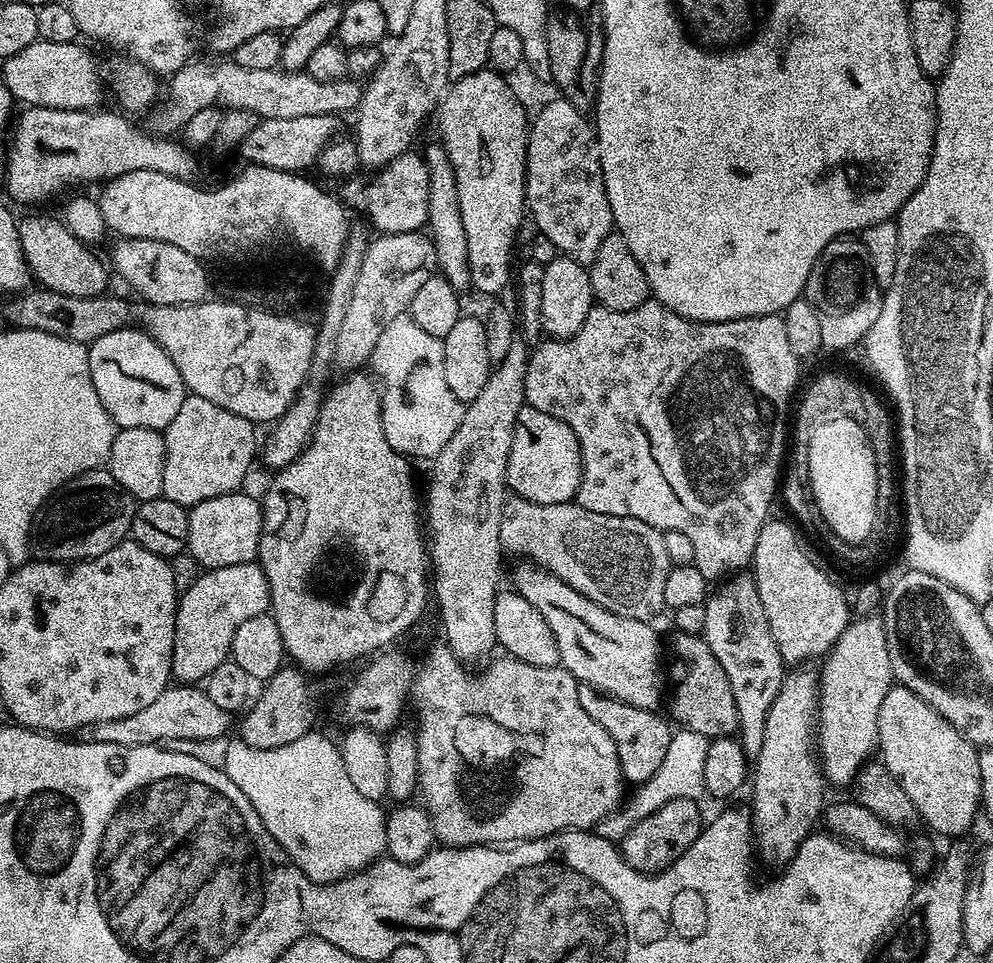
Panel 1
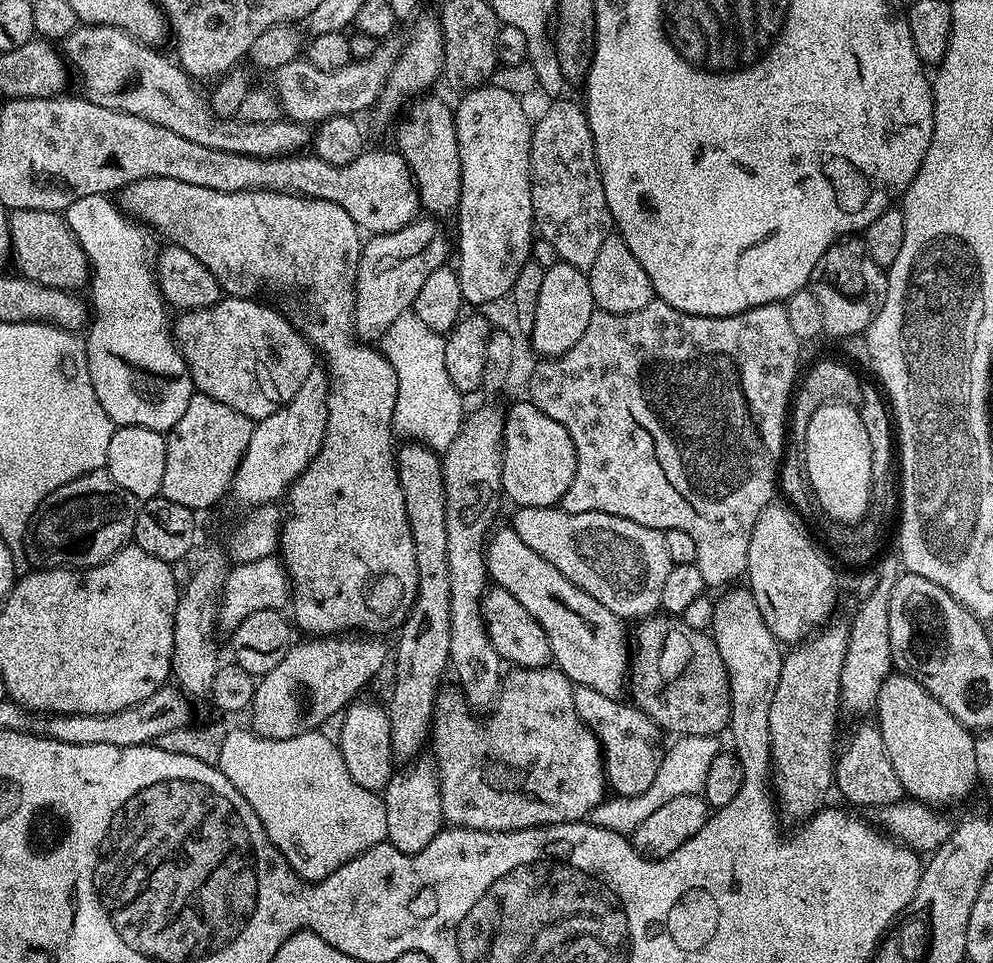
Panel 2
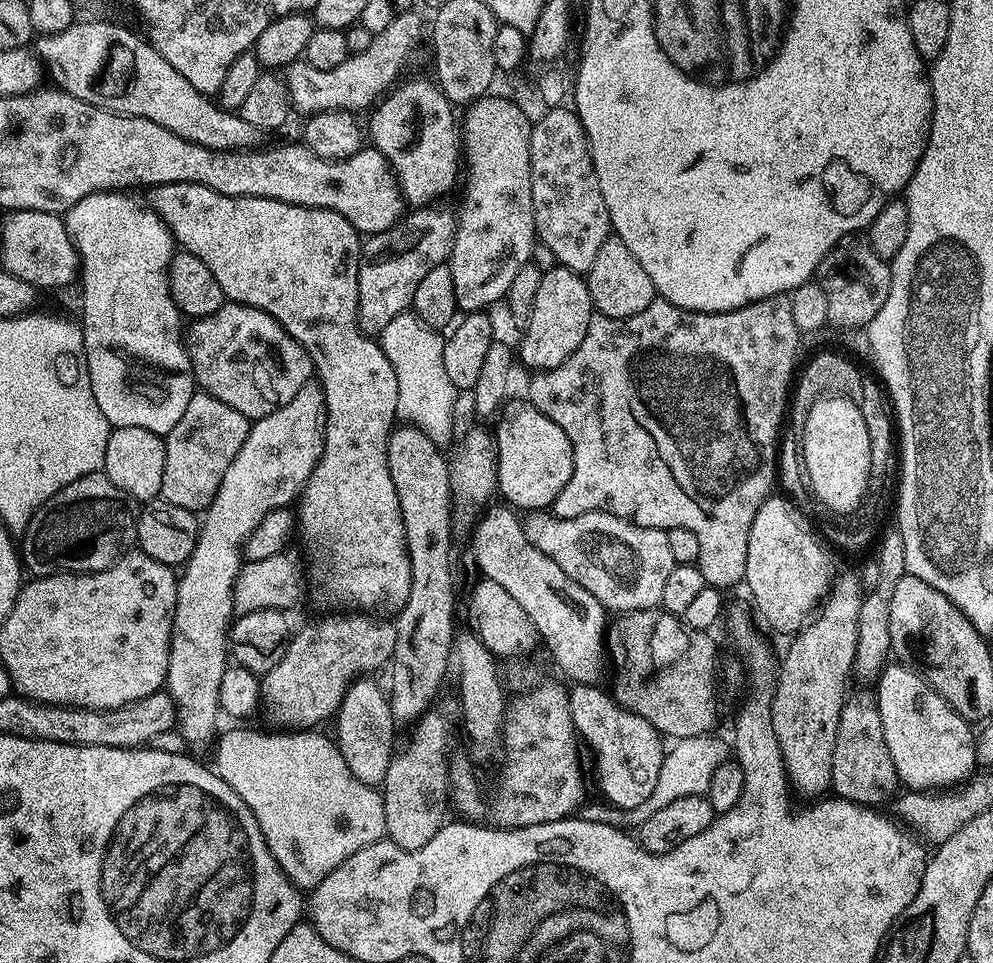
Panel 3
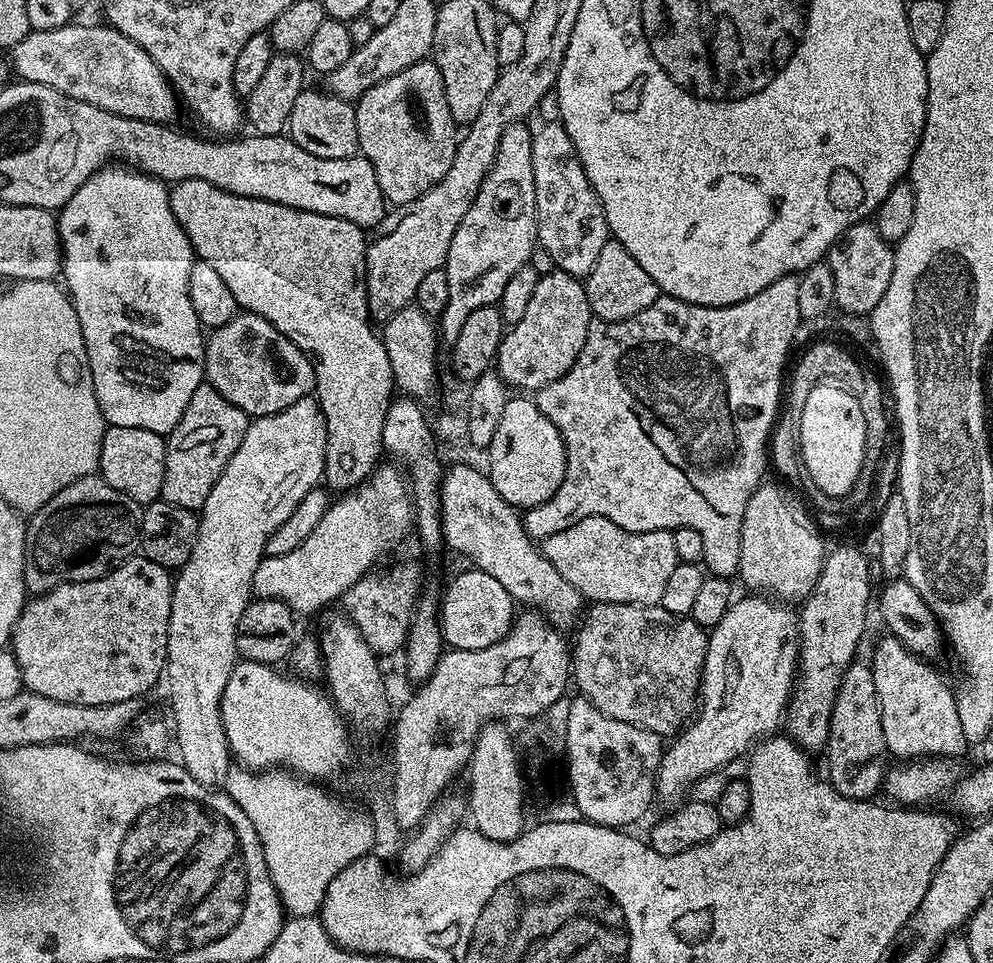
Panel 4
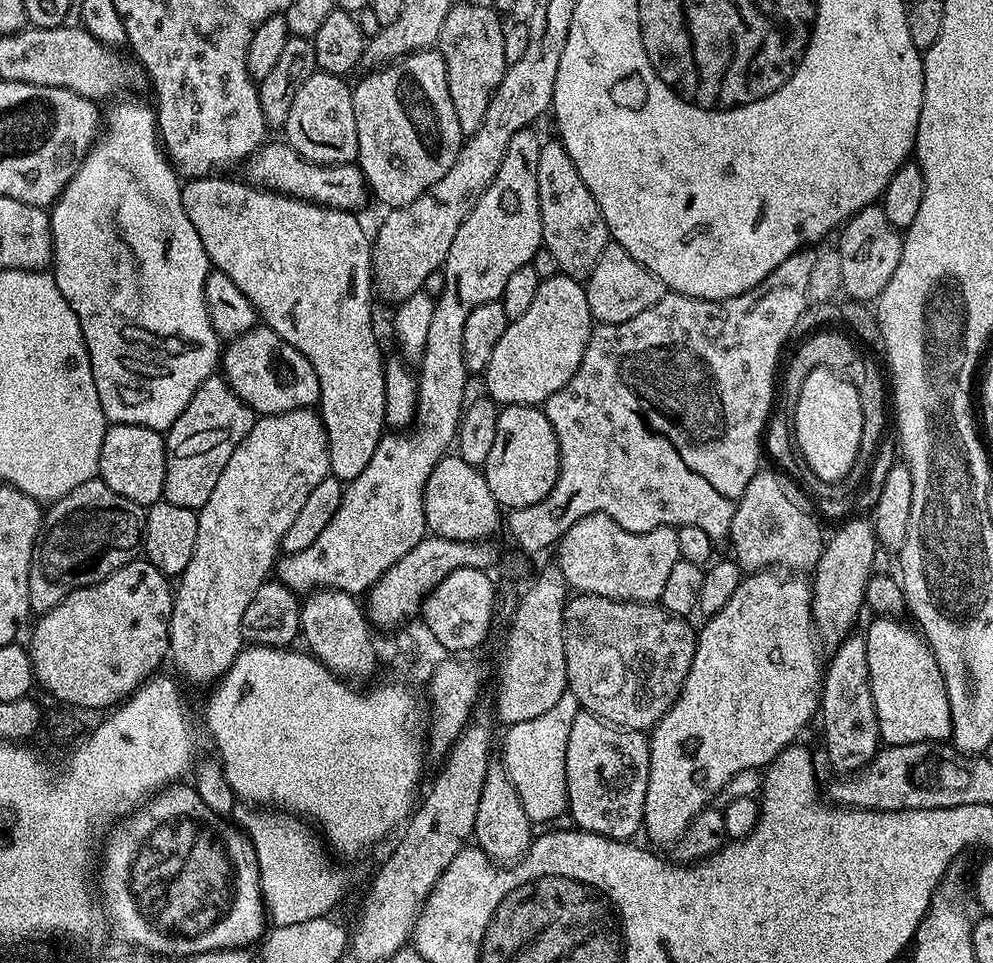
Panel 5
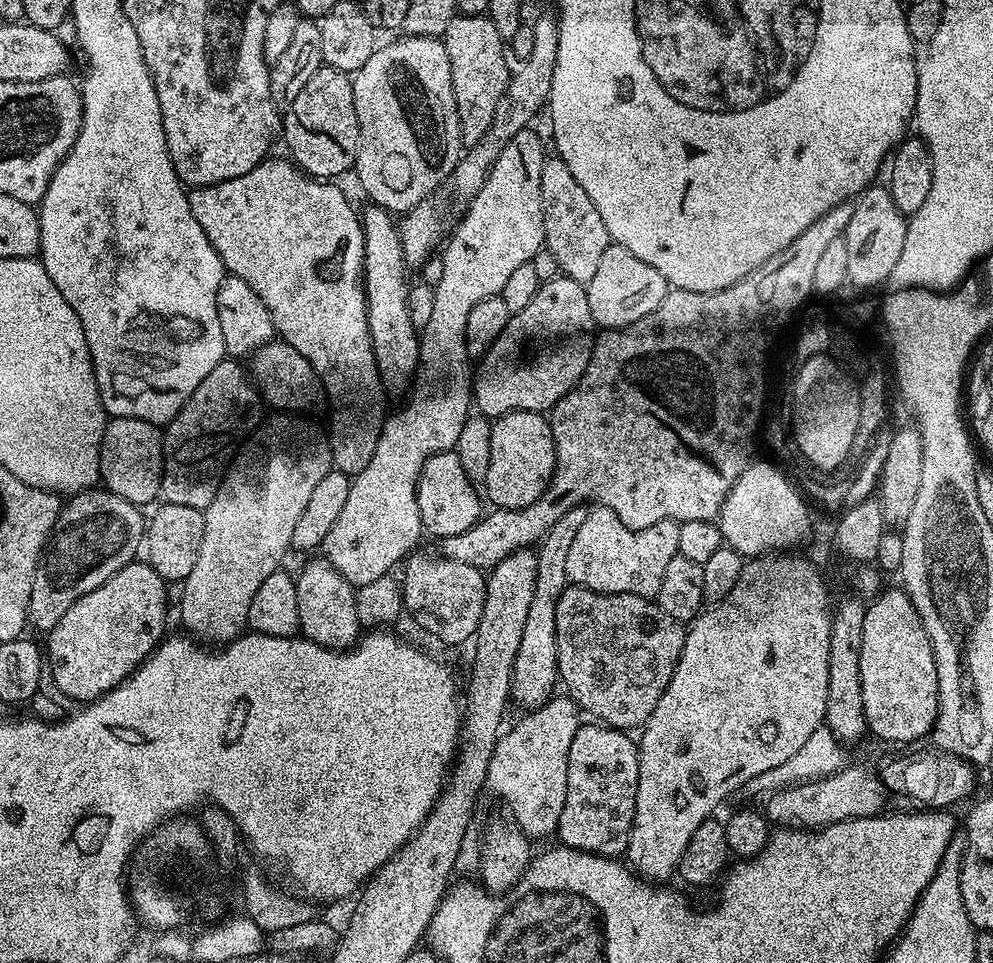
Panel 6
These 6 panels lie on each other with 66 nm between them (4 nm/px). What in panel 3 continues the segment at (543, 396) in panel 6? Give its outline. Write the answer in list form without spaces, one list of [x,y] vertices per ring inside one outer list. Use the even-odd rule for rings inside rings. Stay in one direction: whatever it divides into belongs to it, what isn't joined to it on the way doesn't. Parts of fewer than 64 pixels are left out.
[[[556,267],[554,270],[543,273],[540,277],[538,294],[534,297],[534,310],[530,310],[528,323],[523,325],[524,337],[520,340],[520,352],[518,348],[518,360],[531,370],[547,370],[557,368],[578,346],[582,346],[582,338],[586,338],[586,330],[590,326],[590,318],[594,315],[588,281],[581,273],[572,272],[569,268]]]

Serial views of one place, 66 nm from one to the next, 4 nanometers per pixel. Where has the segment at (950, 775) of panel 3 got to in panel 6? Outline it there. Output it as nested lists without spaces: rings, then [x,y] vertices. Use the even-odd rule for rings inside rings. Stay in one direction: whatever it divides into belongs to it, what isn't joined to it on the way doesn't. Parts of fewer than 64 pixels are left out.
[[[885,587],[875,600],[865,607],[862,618],[862,659],[858,662],[862,678],[862,706],[868,723],[868,732],[877,732],[884,740],[904,744],[907,740],[920,740],[931,733],[940,709],[938,702],[938,666],[932,653],[932,643],[914,610],[914,602],[903,587]]]

